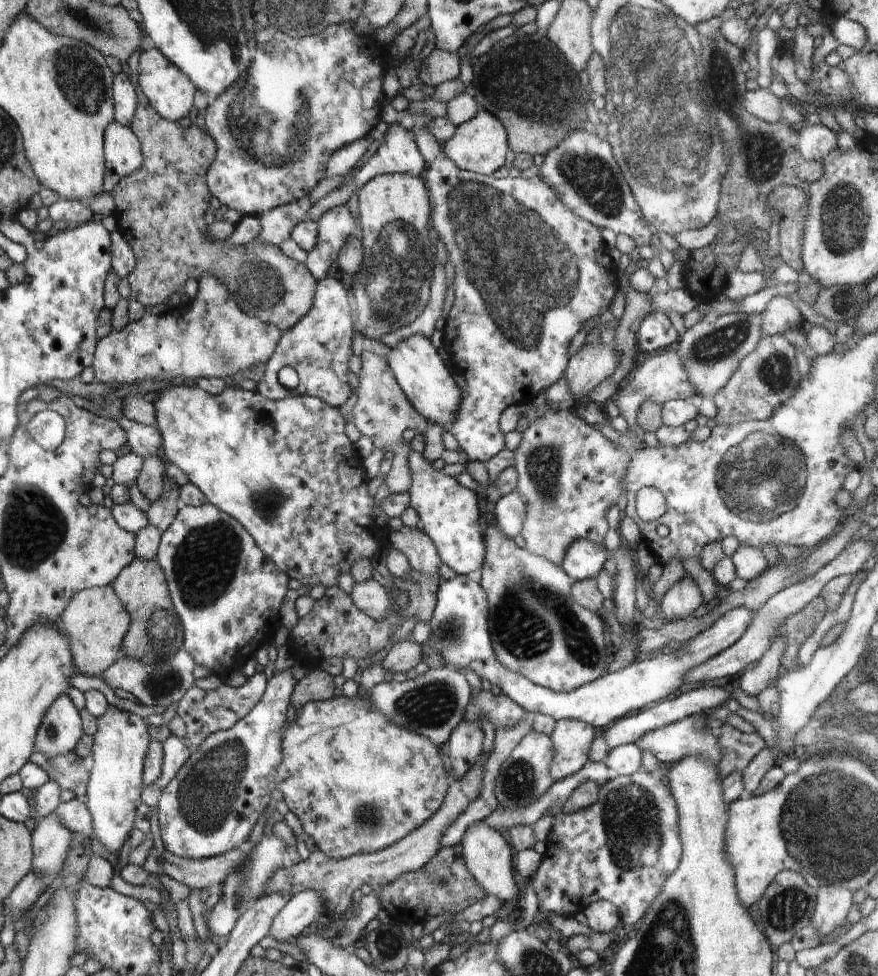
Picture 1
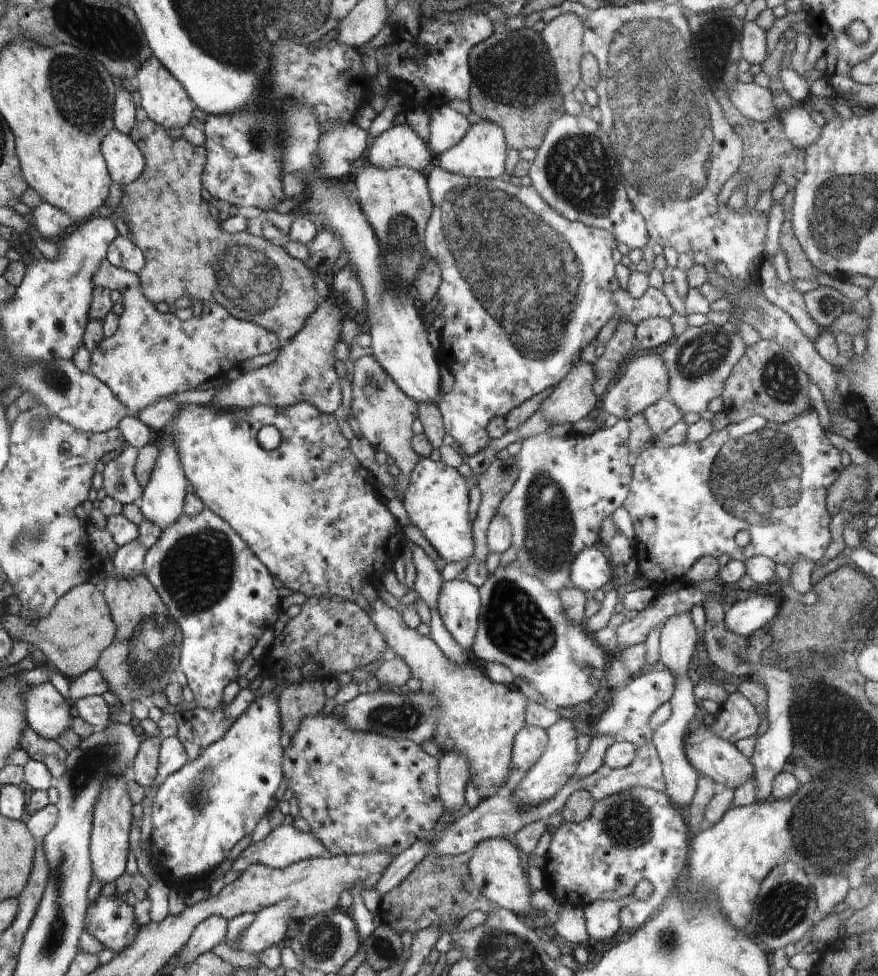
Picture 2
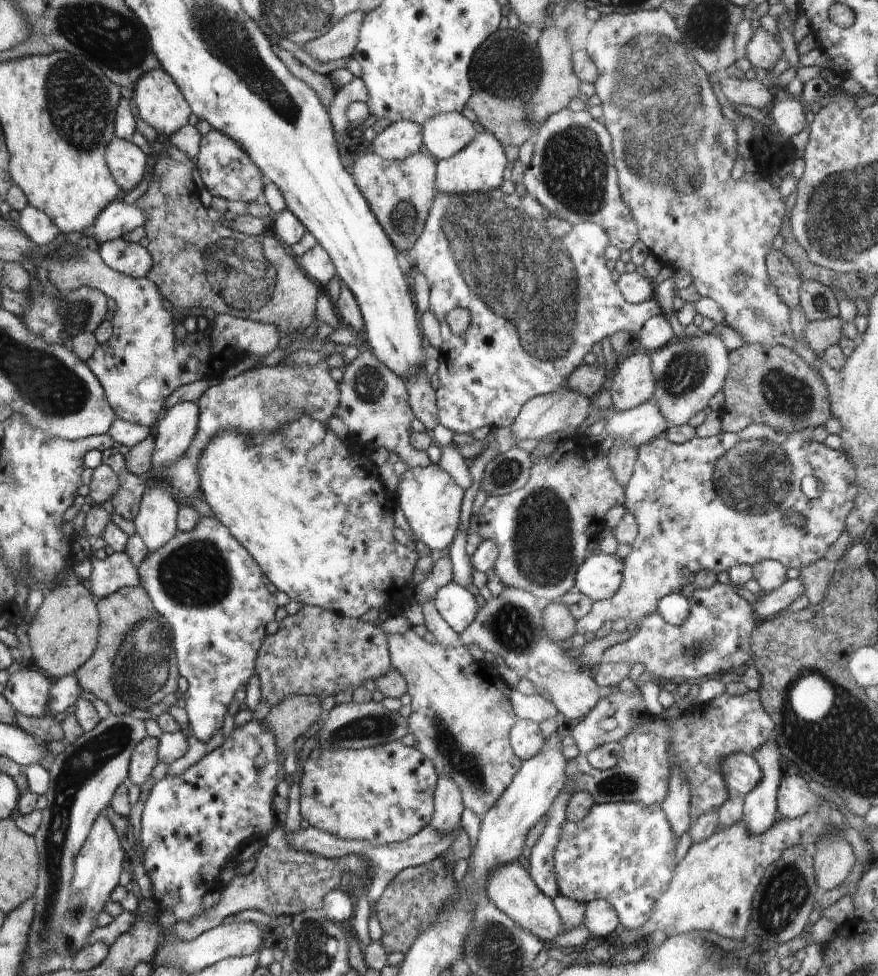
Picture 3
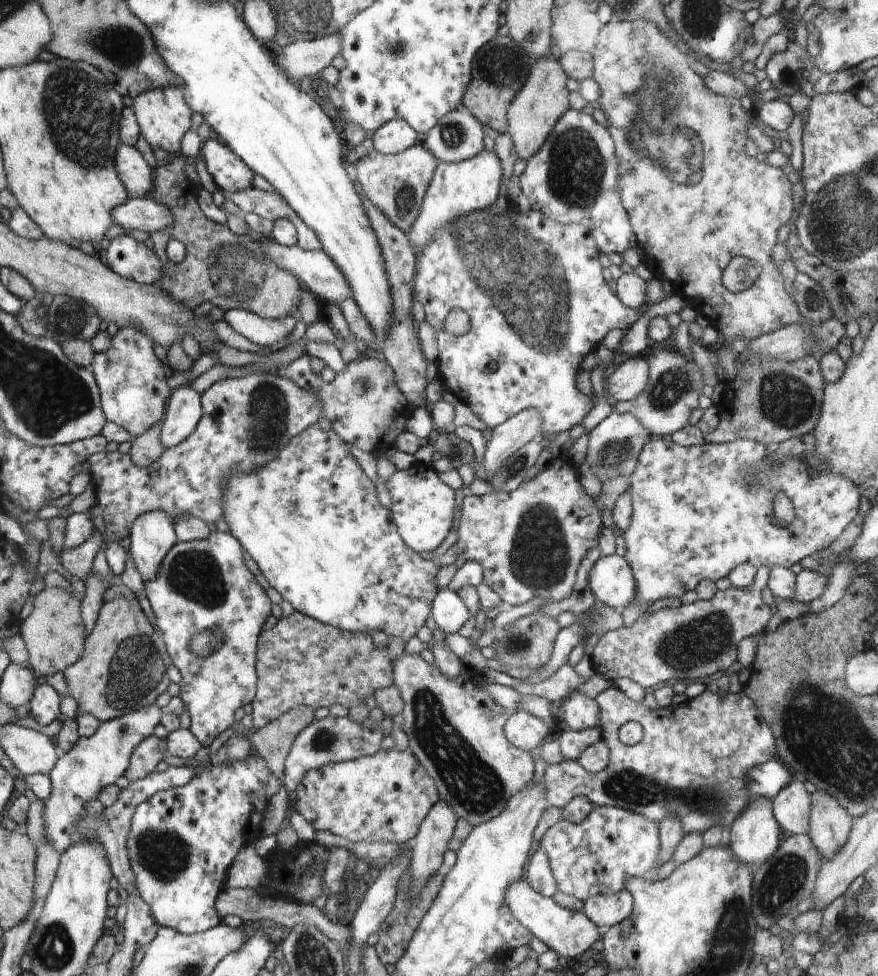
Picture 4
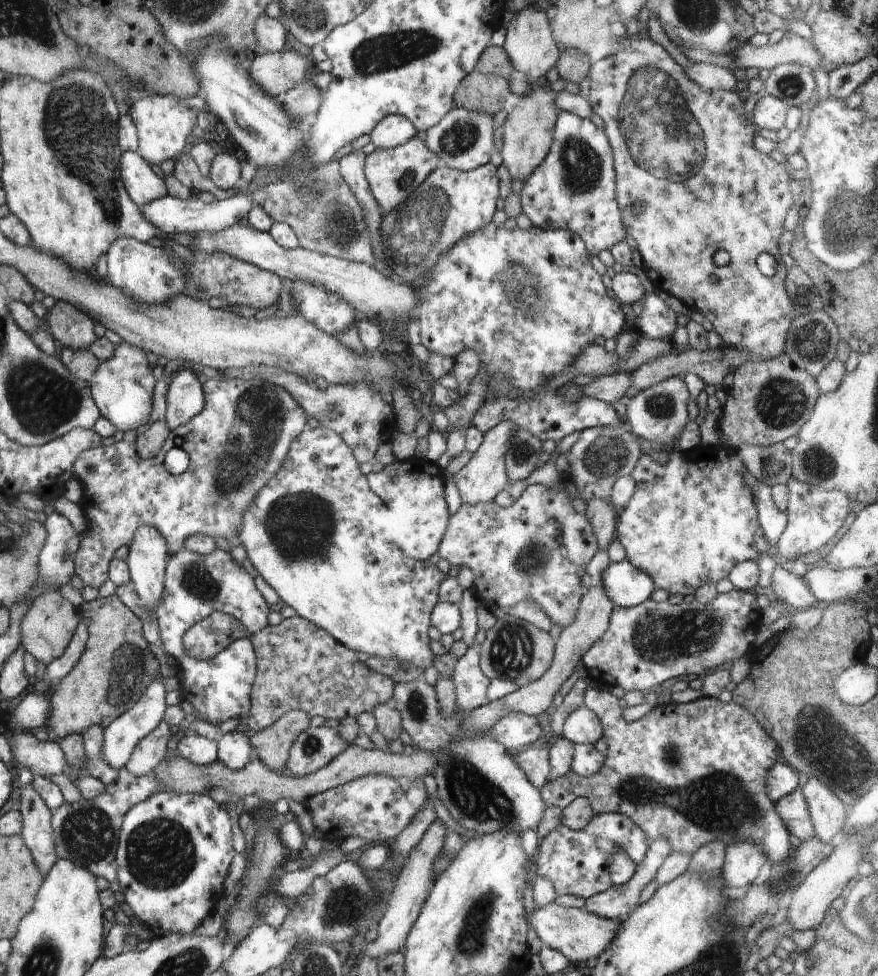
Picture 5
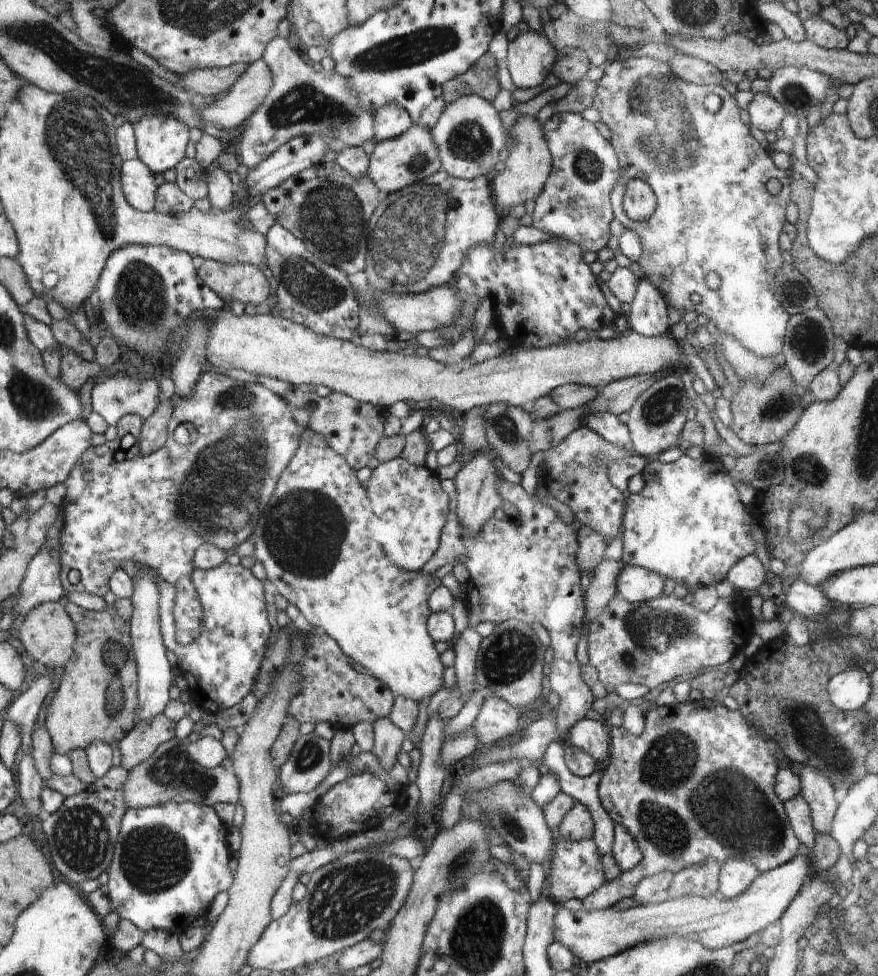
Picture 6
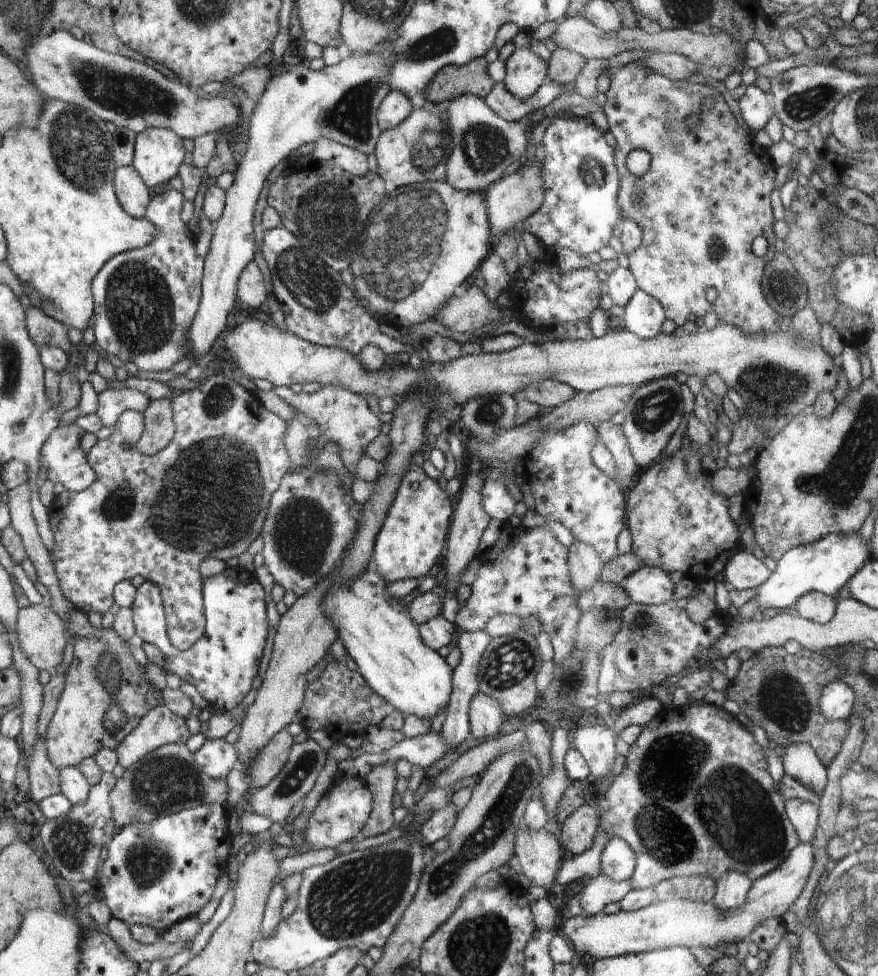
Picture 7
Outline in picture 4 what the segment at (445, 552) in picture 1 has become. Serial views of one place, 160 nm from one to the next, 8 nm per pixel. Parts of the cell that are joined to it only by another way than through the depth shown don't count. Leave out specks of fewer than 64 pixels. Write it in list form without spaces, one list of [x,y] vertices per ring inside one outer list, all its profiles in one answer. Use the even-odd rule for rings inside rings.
[[[418,461],[409,468],[396,470],[385,482],[391,497],[390,514],[402,542],[418,554],[440,547],[453,527],[455,491],[438,478],[432,465]]]

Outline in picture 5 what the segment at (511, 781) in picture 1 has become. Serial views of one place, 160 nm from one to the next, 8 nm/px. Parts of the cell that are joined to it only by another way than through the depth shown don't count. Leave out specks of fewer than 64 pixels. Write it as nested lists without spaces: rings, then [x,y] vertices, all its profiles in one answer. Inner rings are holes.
[[[510,712],[496,720],[490,730],[494,742],[502,744],[506,750],[518,750],[522,746],[543,739],[541,727],[534,715]]]

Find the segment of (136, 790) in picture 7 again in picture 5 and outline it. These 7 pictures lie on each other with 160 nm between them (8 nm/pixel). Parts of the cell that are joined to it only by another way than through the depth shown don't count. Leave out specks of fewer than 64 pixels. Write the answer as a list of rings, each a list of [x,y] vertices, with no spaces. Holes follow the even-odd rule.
[[[602,574],[595,575],[592,578],[593,584],[583,592],[580,608],[578,608],[574,622],[568,628],[562,630],[560,638],[555,642],[553,660],[544,676],[538,678],[535,682],[518,687],[517,690],[514,690],[505,698],[500,698],[496,702],[489,702],[488,705],[470,711],[470,714],[462,722],[462,732],[466,732],[466,734],[484,734],[484,732],[492,729],[498,718],[502,718],[502,716],[506,716],[510,712],[536,716],[548,711],[548,708],[552,706],[554,696],[573,674],[576,664],[580,662],[582,656],[592,647],[592,644],[597,642],[600,636],[606,632],[606,628],[610,624],[610,616],[614,605],[612,600],[609,600],[604,593]],[[354,744],[346,746],[336,758],[334,758],[327,766],[318,770],[315,774],[306,777],[294,777],[292,774],[285,772],[276,773],[269,770],[259,759],[253,757],[251,762],[244,766],[241,770],[230,770],[221,761],[216,761],[210,765],[196,765],[188,762],[179,750],[175,750],[174,755],[166,762],[162,762],[162,766],[158,766],[158,770],[154,770],[154,778],[158,780],[162,792],[172,790],[176,794],[207,794],[212,788],[224,789],[227,794],[233,795],[240,800],[248,795],[256,795],[264,800],[265,804],[273,806],[278,800],[291,798],[295,802],[306,805],[306,802],[312,798],[354,778],[360,776],[368,776],[368,774],[382,774],[382,776],[390,776],[390,778],[408,778],[408,780],[422,780],[424,776],[433,775],[436,770],[436,762],[438,758],[424,752],[424,750],[416,749],[412,754],[402,753],[393,754],[388,751],[364,750]]]

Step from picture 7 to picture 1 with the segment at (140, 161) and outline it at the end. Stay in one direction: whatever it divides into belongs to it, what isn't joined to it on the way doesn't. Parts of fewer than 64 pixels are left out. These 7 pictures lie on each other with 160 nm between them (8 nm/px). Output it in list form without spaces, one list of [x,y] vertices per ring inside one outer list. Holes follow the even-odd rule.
[[[156,47],[143,50],[139,56],[139,84],[148,98],[148,104],[153,106],[162,118],[177,122],[190,112],[194,92],[196,92],[195,84]]]

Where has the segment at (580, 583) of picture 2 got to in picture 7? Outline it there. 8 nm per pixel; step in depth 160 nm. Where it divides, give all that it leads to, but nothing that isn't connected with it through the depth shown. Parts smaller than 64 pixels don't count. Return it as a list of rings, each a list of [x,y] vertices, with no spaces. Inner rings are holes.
[[[642,565],[622,583],[631,603],[660,605],[672,600],[676,582],[662,568]]]

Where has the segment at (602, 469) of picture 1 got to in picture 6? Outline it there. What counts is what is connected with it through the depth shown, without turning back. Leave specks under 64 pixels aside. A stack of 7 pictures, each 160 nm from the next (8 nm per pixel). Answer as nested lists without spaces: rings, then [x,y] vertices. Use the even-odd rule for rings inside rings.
[[[505,479],[498,482],[498,492],[502,496],[502,502],[508,501],[518,509],[517,518],[490,518],[482,532],[478,534],[466,534],[462,526],[458,524],[456,515],[450,515],[446,526],[442,530],[438,551],[428,560],[428,563],[420,570],[420,574],[435,576],[438,569],[445,563],[460,558],[468,572],[470,581],[467,583],[466,604],[468,608],[468,627],[475,628],[482,622],[493,624],[504,623],[510,619],[520,620],[533,626],[536,622],[542,624],[551,639],[554,649],[552,660],[545,679],[545,687],[555,692],[560,697],[560,705],[553,715],[558,728],[558,738],[561,743],[566,743],[568,732],[576,722],[580,722],[592,714],[595,699],[588,686],[580,678],[581,666],[576,658],[576,651],[582,633],[583,620],[585,618],[585,595],[580,583],[581,572],[576,564],[576,542],[574,528],[558,518],[557,504],[548,505],[540,502],[535,495],[530,496],[520,484],[512,484]]]

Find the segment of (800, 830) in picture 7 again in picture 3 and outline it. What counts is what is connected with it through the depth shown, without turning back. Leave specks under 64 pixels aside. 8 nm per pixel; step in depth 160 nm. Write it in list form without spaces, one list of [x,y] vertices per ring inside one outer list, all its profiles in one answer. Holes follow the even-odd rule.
[[[783,776],[777,793],[777,810],[780,818],[802,818],[812,810],[818,810],[822,798],[816,796],[808,782],[800,776]]]

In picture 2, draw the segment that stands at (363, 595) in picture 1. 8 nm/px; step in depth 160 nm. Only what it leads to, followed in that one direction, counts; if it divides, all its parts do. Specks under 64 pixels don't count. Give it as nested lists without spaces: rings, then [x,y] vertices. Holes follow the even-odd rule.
[[[376,593],[369,597],[369,609],[365,612],[369,615],[372,622],[385,637],[385,642],[395,651],[398,656],[410,667],[412,676],[419,678],[421,688],[431,697],[435,698],[435,705],[439,706],[439,726],[435,730],[433,742],[438,744],[442,755],[454,751],[464,753],[469,760],[469,772],[472,782],[481,798],[498,795],[502,792],[502,786],[507,779],[511,765],[511,752],[514,744],[514,737],[518,731],[526,724],[525,710],[529,703],[526,695],[521,693],[516,684],[505,686],[497,684],[488,678],[484,669],[480,668],[479,660],[471,657],[468,666],[458,666],[451,662],[442,650],[434,643],[431,636],[423,636],[411,629],[402,618],[402,615],[391,607],[386,601],[381,599],[380,594]]]

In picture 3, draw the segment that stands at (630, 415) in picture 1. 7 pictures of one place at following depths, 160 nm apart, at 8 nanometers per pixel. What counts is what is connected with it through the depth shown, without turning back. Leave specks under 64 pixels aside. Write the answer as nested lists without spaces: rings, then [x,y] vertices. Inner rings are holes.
[[[639,351],[614,368],[607,388],[616,411],[623,412],[652,401],[654,378],[648,353]]]

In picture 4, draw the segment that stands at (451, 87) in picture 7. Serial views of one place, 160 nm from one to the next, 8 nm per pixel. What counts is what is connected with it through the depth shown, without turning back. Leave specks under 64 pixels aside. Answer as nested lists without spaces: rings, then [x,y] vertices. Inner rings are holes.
[[[497,35],[492,38],[476,52],[472,60],[472,78],[466,93],[462,96],[461,108],[469,111],[482,125],[487,125],[499,134],[507,133],[508,106],[527,82],[532,63],[532,59],[522,50],[522,46],[518,46],[510,36]]]

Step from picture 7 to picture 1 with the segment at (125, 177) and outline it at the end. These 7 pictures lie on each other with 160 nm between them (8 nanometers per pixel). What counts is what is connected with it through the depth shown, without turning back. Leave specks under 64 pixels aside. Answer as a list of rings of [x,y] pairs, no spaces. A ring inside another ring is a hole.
[[[117,120],[106,133],[104,190],[112,192],[124,177],[128,177],[143,165],[143,152],[138,137],[128,125]]]

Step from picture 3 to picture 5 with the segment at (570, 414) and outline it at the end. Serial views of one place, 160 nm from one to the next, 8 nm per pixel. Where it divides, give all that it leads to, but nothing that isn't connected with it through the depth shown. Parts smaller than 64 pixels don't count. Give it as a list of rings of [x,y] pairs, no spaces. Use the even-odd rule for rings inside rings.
[[[509,421],[500,422],[484,433],[484,442],[476,452],[472,454],[470,461],[461,470],[452,476],[460,494],[462,504],[490,504],[495,497],[504,489],[508,489],[508,476],[505,468],[505,455],[508,442],[512,438],[512,430],[516,430],[516,424]]]

